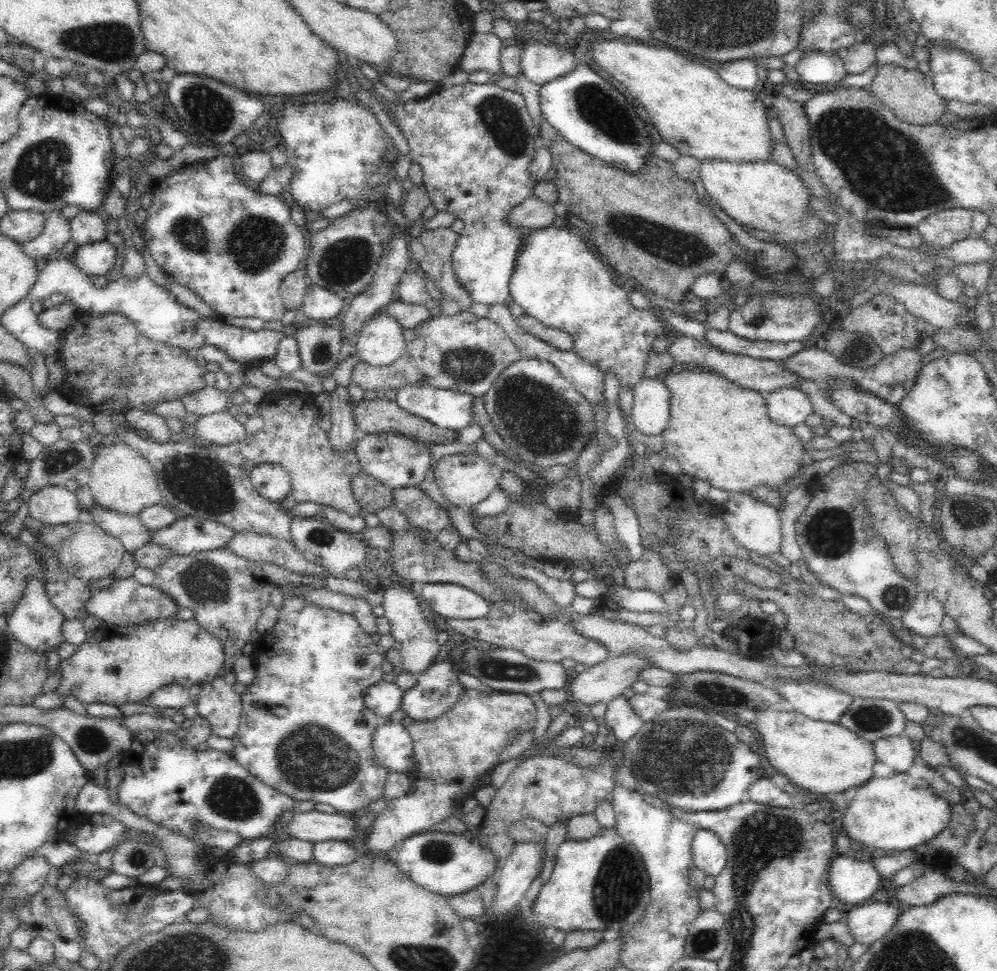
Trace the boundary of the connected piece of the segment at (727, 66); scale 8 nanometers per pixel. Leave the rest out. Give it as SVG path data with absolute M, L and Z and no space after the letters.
M736 59L724 62L716 73L726 84L737 90L757 92L760 80L757 78L756 62L753 59Z

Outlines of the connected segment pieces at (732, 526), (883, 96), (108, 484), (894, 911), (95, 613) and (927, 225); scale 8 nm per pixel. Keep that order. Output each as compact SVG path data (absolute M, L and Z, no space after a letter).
M746 492L731 495L728 502L724 502L721 508L724 523L735 538L736 544L743 546L750 553L755 553L761 561L768 555L781 552L783 544L781 517L772 506L757 502Z
M892 63L878 68L868 90L884 106L888 107L900 120L916 124L936 124L947 110L947 101L934 89L932 77L915 69L906 69Z
M126 444L100 445L89 470L91 474L87 485L94 501L104 509L138 515L144 508L163 502L152 465L138 453L138 450Z
M862 902L862 906L852 908L844 914L854 943L872 945L876 940L882 939L900 917L901 907L894 907L890 903Z
M133 578L115 579L106 590L92 592L83 608L87 617L99 618L103 624L120 626L122 624L136 624L142 620L156 620L156 618L172 618L178 606L168 595L160 589L151 586L141 586Z
M971 209L939 210L920 221L917 229L923 242L934 248L942 248L971 236L971 218Z

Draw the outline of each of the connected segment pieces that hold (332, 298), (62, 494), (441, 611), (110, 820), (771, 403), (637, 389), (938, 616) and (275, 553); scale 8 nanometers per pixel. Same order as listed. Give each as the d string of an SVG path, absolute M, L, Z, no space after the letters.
M308 285L301 309L308 318L318 323L338 323L346 307L345 300L336 293Z
M48 486L30 496L29 517L43 525L66 525L82 518L76 493L62 486Z
M424 583L422 586L422 600L437 616L482 618L490 612L492 602L464 586L453 583Z
M103 812L95 813L91 823L78 828L73 843L81 851L96 856L118 843L127 830L124 823L115 816Z
M781 388L765 395L768 416L780 426L804 423L812 413L812 403L799 388Z
M642 378L633 386L631 419L636 430L644 435L656 436L668 424L670 391L660 378Z
M919 590L912 606L901 616L904 629L920 636L934 636L942 633L943 604L926 591Z
M240 531L232 535L224 548L242 558L276 564L296 574L330 576L320 565L308 562L294 544L270 535Z

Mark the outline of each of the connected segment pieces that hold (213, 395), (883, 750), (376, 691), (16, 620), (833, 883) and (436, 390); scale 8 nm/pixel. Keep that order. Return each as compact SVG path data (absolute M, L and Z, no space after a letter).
M204 387L181 398L190 414L200 417L226 411L230 405L229 392L214 387Z
M906 734L884 737L872 742L876 760L887 764L898 773L905 773L916 756L916 744Z
M380 680L372 686L368 686L363 692L362 701L367 709L370 709L382 721L387 721L387 717L395 710L400 709L404 691L394 682Z
M33 575L27 579L22 598L18 600L14 610L6 617L6 625L8 625L9 633L16 637L16 640L22 645L29 646L36 652L46 653L46 650L64 642L64 635L60 630L64 618L65 616L50 602L44 584Z
M838 854L828 866L827 884L832 896L839 898L841 904L860 904L878 892L881 878L869 858Z
M416 382L416 384L398 386L395 401L400 409L423 418L425 421L430 421L438 428L458 433L459 430L468 426L474 418L474 415L472 415L472 398L471 394L465 392Z

